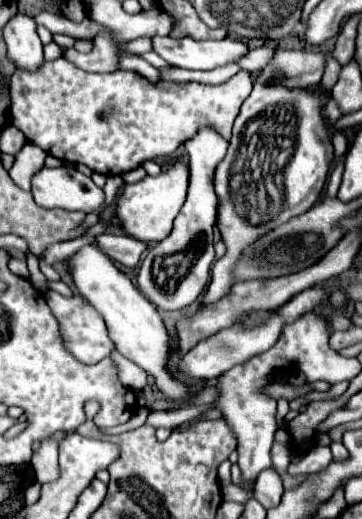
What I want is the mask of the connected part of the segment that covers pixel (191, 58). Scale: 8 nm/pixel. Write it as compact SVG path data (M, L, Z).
M152 37L152 49L170 65L184 69L212 69L236 61L248 49L240 41L194 41L192 37Z

